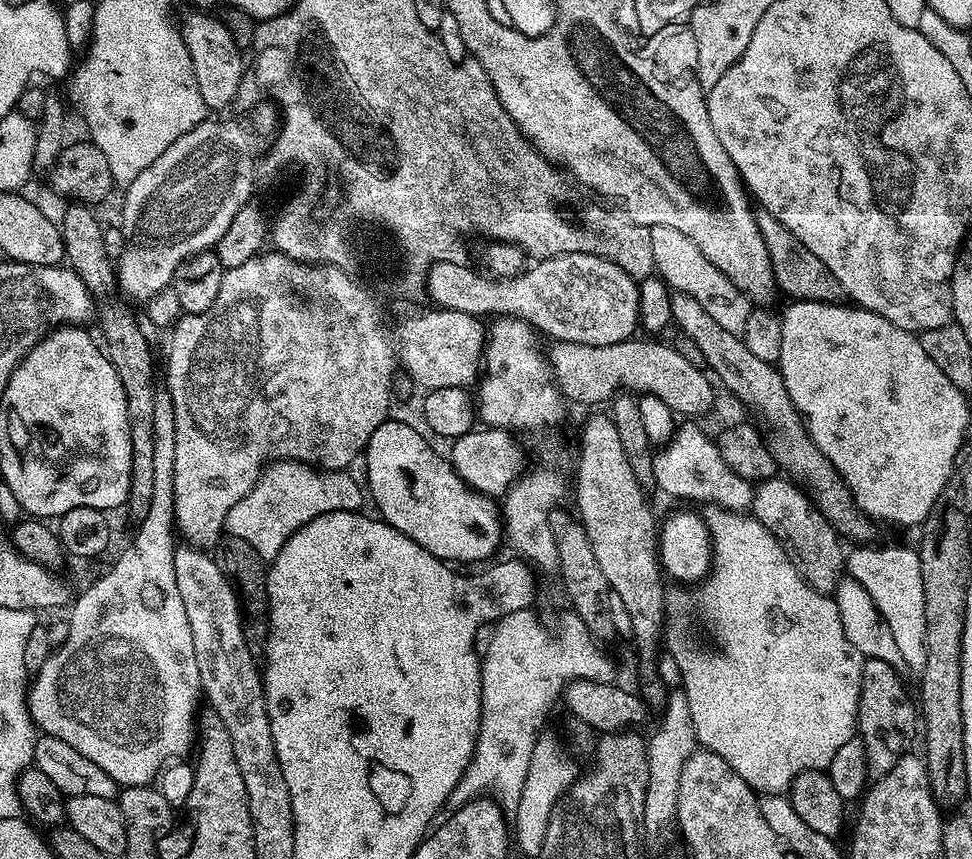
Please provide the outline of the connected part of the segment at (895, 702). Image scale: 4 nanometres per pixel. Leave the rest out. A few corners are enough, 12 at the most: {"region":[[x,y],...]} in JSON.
{"region":[[865,659],[856,731],[868,776],[890,774],[918,736],[897,665]]}

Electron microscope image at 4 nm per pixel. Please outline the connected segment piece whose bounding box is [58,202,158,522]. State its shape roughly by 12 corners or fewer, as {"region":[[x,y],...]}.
{"region":[[87,204],[58,227],[67,267],[88,288],[102,347],[126,390],[130,494],[154,498],[156,362],[118,295],[105,225]]}

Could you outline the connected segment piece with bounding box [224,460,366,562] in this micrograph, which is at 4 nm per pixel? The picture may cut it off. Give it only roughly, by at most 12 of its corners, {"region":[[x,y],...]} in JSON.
{"region":[[269,463],[226,514],[271,562],[306,522],[359,512],[351,471]]}

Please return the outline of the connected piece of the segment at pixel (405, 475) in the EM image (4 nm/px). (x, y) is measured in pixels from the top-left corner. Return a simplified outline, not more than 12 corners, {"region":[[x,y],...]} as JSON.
{"region":[[414,425],[363,460],[379,519],[460,565],[502,544],[497,501]]}

